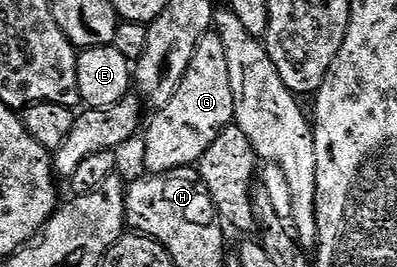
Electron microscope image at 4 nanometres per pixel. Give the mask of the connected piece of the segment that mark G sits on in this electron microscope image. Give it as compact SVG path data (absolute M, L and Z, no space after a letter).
M209 31L197 42L197 50L169 102L164 108L154 113L155 117L146 125L147 149L143 152L143 164L148 173L168 172L174 168L198 165L199 160L213 146L213 138L221 130L232 127L235 111L233 110L233 86L229 86L229 62L225 59L225 46L215 31Z

